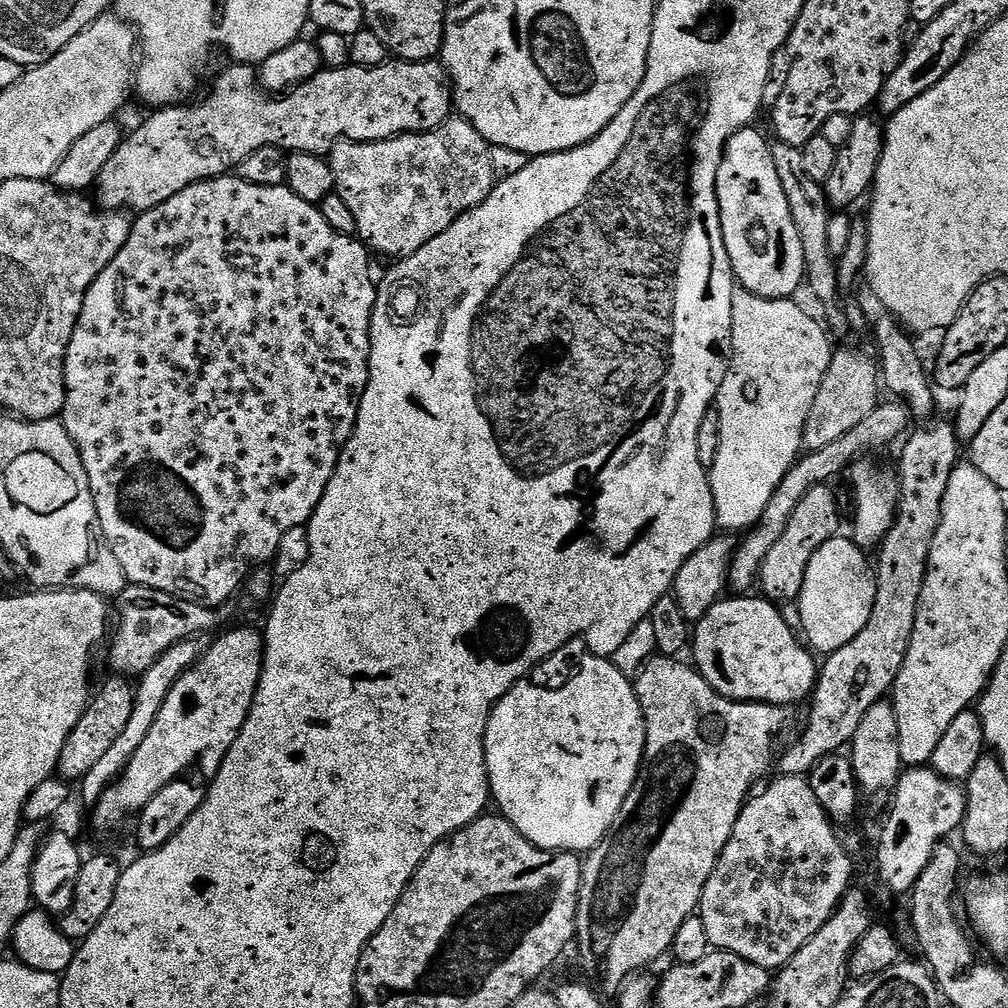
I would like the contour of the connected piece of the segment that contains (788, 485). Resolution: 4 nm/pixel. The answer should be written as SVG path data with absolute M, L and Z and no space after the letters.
M899 402L891 403L877 404L876 409L867 418L862 418L862 422L858 422L858 426L854 426L854 430L850 430L850 434L842 434L842 438L828 443L823 450L804 452L797 459L792 469L786 474L786 478L782 478L782 482L778 482L770 502L766 502L766 510L762 510L760 521L747 529L746 535L743 537L745 540L741 539L736 545L736 553L732 555L730 562L727 585L731 591L734 590L733 593L748 594L757 587L760 578L760 564L766 558L766 554L770 554L770 549L778 543L778 538L782 538L782 533L785 532L786 526L790 522L790 514L794 514L794 506L798 506L798 502L802 502L802 498L806 498L809 490L814 490L814 486L819 484L832 482L835 476L840 476L843 472L845 475L856 461L865 459L869 454L876 454L872 452L894 443L896 439L899 441L909 431L908 408Z

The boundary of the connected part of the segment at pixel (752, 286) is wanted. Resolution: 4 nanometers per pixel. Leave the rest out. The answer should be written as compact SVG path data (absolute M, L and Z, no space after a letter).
M756 126L738 130L726 142L722 162L718 166L716 197L720 211L722 238L735 283L750 294L758 294L771 300L786 300L795 297L796 291L802 288L806 275L804 270L802 243L798 238L794 218L790 218L790 202L782 191L782 182L778 179L778 170L774 170L772 144Z

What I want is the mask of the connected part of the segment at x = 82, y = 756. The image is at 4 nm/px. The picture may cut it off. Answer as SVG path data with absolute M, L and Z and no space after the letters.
M119 674L109 677L108 685L89 699L87 710L82 714L82 718L78 718L78 726L70 730L70 738L66 738L66 746L62 746L56 772L59 779L65 782L83 781L84 776L90 774L95 764L106 755L106 750L110 750L110 745L120 737L122 730L126 730L126 722L130 722L130 713L134 711L136 701L135 687Z

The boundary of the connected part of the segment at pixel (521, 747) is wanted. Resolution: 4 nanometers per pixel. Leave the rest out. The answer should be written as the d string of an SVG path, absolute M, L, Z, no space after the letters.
M589 655L565 688L515 684L493 706L484 735L491 799L504 816L534 846L546 852L587 854L610 830L626 794L636 784L644 760L644 715L633 681L613 666L611 659Z

